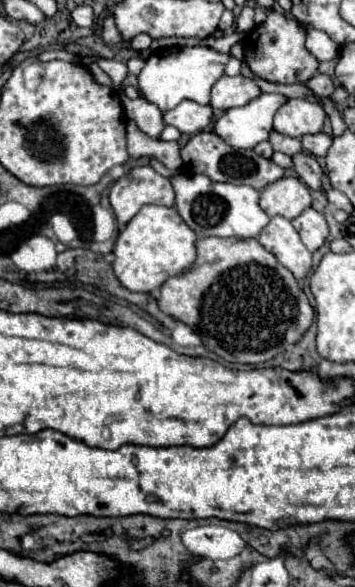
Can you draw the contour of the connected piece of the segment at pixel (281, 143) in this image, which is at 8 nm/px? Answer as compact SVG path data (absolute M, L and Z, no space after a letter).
M276 130L270 132L270 138L268 138L268 140L270 140L270 144L272 144L274 150L284 152L284 154L288 154L288 156L294 156L294 154L302 152L302 144L300 144L298 138L292 138L292 136L280 134L280 132L276 132Z

